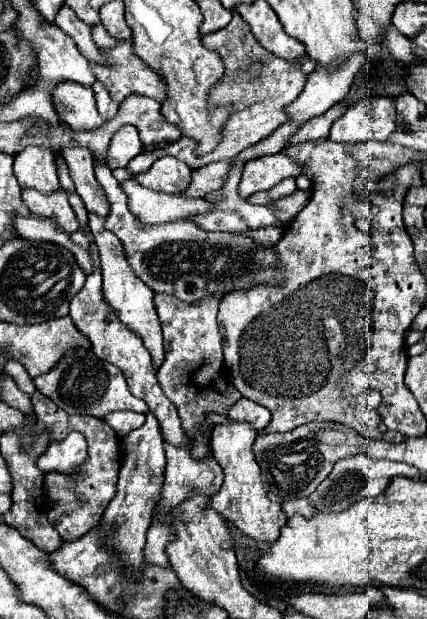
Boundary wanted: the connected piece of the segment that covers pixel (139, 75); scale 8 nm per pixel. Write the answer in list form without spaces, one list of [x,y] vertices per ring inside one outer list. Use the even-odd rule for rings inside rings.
[[[119,41],[115,49],[101,51],[105,51],[109,59],[113,59],[113,67],[101,67],[99,63],[93,63],[93,73],[107,87],[109,95],[113,89],[113,93],[121,93],[121,97],[139,93],[153,97],[155,101],[165,99],[163,79],[151,67],[147,67],[137,55],[133,55],[131,41]]]

